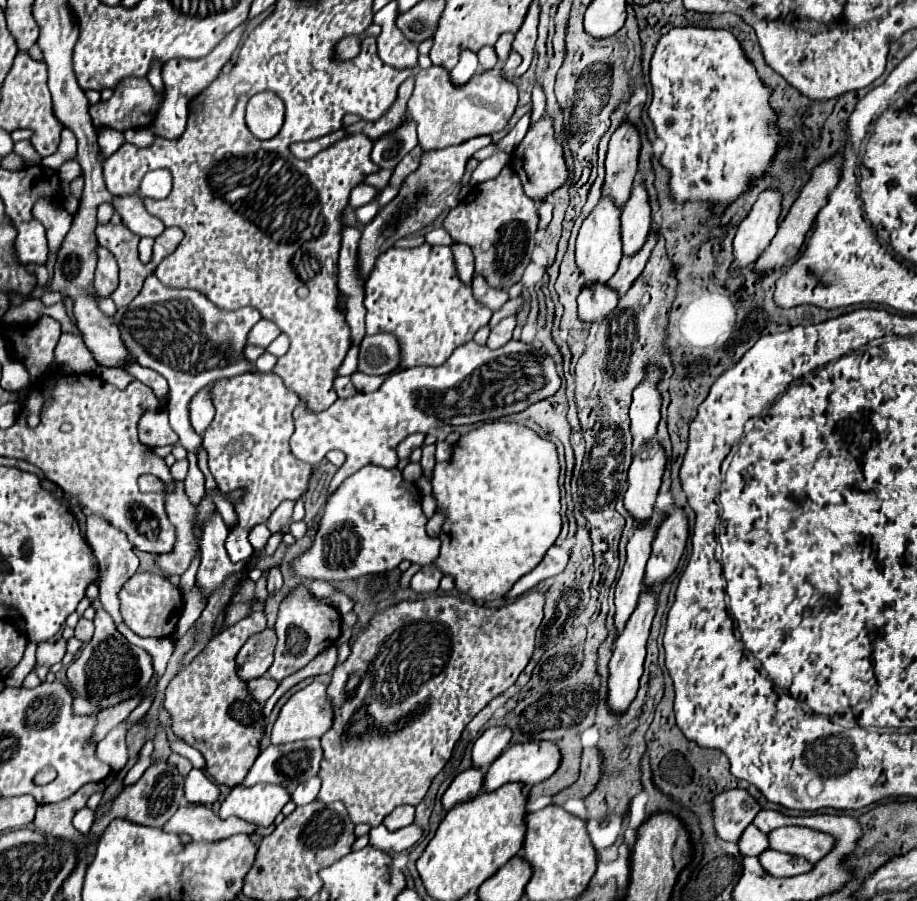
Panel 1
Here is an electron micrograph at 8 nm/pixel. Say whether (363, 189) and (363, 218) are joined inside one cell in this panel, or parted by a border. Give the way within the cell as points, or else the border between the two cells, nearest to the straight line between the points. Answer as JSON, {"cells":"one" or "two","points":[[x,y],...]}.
{"cells":"two","points":[[356,209],[375,200]]}

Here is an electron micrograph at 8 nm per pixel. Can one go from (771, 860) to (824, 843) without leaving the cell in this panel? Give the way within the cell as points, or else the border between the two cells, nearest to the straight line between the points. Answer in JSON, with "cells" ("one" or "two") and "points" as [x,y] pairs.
{"cells":"two","points":[[769,849],[774,849],[778,852],[785,852],[786,854],[791,854],[792,856],[805,858],[806,860],[809,860],[813,865]]}

